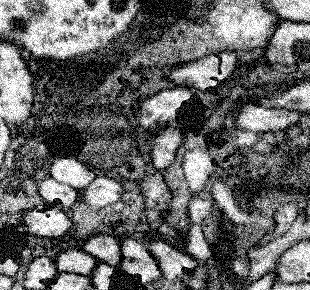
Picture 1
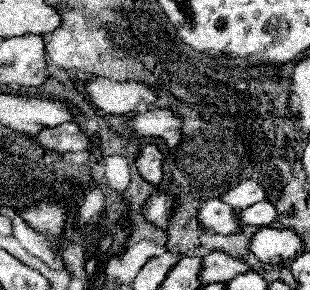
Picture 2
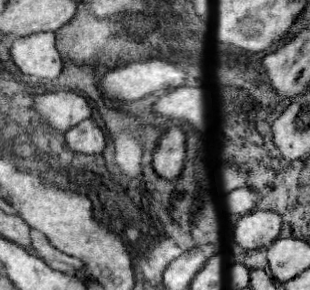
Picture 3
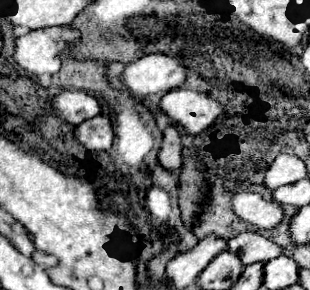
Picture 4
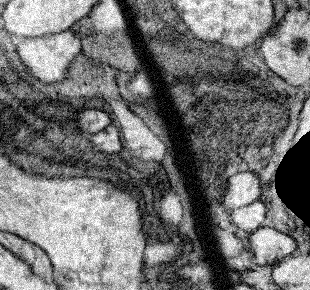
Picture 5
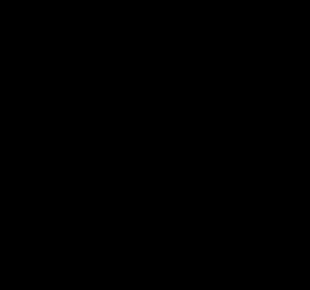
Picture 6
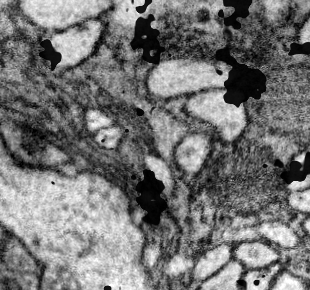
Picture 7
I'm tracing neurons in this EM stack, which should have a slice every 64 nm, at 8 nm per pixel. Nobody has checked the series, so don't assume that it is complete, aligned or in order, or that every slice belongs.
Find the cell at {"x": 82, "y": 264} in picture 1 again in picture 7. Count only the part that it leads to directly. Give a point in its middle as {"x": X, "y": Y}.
{"x": 288, "y": 288}

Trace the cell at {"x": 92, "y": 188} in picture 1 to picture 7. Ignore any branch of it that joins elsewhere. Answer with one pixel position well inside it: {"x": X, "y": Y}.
{"x": 274, "y": 232}

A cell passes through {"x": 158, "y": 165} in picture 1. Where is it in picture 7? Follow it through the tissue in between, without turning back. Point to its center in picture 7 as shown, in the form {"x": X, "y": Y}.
{"x": 195, "y": 150}

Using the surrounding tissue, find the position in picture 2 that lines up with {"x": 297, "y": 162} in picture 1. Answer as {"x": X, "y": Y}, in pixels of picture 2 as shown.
{"x": 14, "y": 181}

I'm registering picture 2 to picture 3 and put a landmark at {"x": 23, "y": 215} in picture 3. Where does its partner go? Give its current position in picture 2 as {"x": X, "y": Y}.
{"x": 9, "y": 208}

